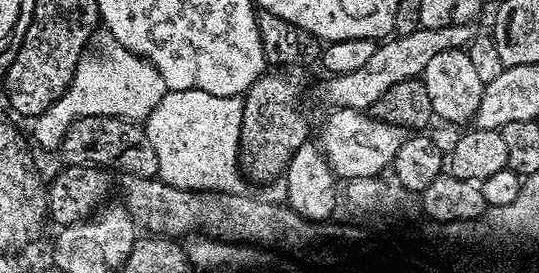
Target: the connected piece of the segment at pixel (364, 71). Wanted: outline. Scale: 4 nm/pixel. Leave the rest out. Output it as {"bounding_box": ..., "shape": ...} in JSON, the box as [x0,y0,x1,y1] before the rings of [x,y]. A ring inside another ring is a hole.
{"bounding_box":[324,23,478,110],"shape":[[[449,23],[433,29],[419,27],[410,35],[389,36],[383,43],[377,44],[374,55],[370,55],[370,59],[366,59],[366,63],[362,63],[362,67],[358,67],[358,71],[337,73],[327,78],[329,81],[324,85],[324,93],[328,96],[329,106],[338,109],[371,110],[394,83],[400,83],[402,79],[410,77],[420,77],[426,63],[430,63],[430,59],[434,59],[434,55],[438,55],[438,51],[463,49],[471,45],[478,36],[476,27],[472,23],[469,25]]]}

